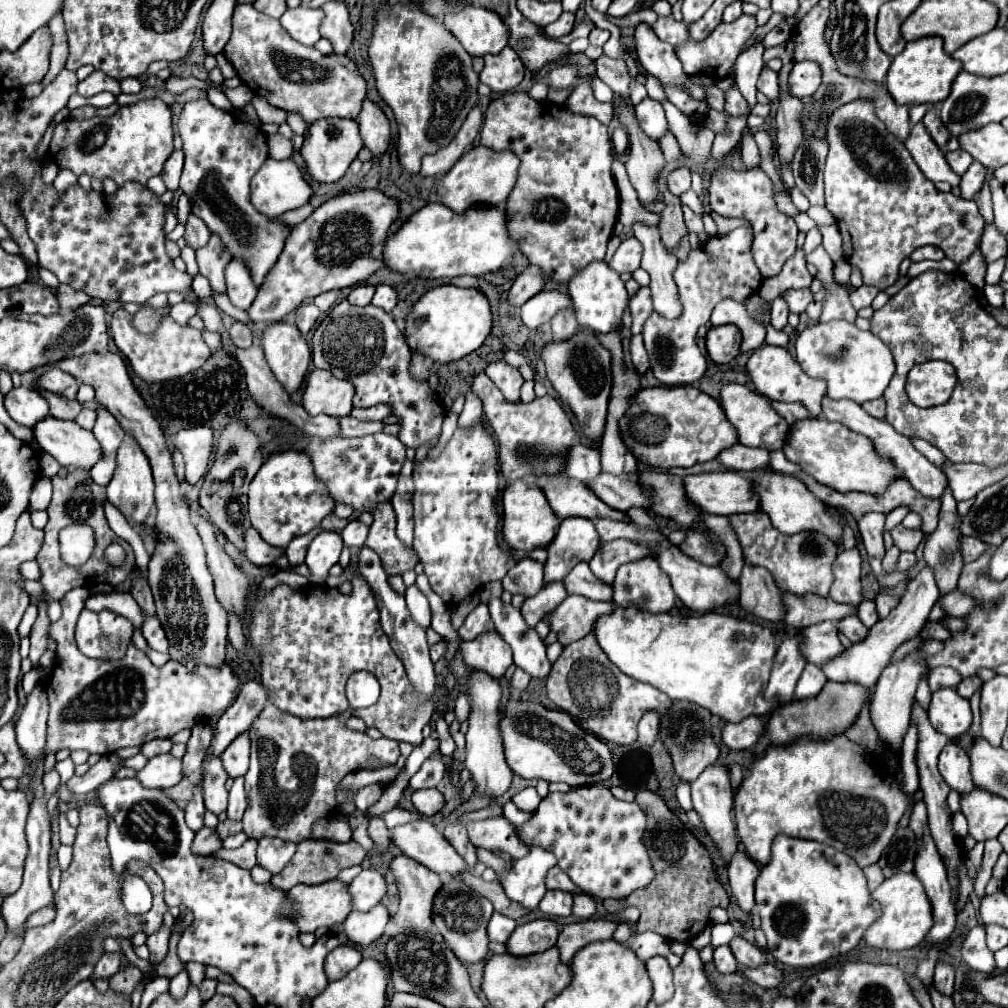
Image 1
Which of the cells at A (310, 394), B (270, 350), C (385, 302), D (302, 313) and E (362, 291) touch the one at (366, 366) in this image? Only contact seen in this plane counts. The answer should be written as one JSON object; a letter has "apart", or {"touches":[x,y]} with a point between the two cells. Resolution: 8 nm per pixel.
{"A":{"touches":[340,378]},"B":{"touches":[310,349]},"C":{"touches":[380,307]},"D":{"touches":[313,328]},"E":{"touches":[357,305]}}

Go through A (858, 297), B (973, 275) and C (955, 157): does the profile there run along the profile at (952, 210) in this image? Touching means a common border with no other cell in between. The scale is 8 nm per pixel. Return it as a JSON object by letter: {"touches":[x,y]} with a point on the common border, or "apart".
{"A":{"touches":[872,285]},"B":{"touches":[969,255]},"C":"apart"}

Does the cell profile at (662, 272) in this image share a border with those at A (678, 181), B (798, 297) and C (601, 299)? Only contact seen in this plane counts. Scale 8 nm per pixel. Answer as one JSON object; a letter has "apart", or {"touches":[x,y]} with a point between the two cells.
{"A":"apart","B":"apart","C":"apart"}

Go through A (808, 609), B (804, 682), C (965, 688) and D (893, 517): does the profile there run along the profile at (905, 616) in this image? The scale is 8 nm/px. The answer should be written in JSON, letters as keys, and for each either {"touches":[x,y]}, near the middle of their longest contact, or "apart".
{"A":"apart","B":{"touches":[824,672]},"C":"apart","D":"apart"}

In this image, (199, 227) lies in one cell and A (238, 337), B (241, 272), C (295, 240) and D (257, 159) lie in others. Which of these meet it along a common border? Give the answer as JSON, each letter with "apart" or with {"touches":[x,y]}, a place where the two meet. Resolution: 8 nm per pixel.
{"A":"apart","B":"apart","C":"apart","D":{"touches":[202,221]}}

